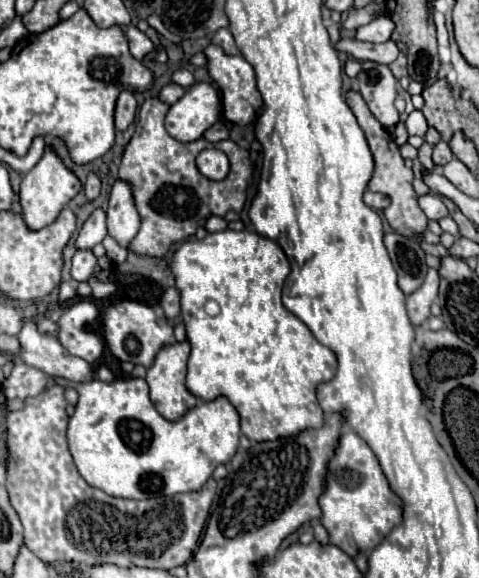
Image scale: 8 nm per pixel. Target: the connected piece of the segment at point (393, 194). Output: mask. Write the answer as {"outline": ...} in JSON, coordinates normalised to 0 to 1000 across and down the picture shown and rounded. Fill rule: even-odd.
{"outline":[[[727,159],[722,163],[722,176],[731,183],[731,190],[739,194],[752,221],[760,225],[764,239],[768,239],[768,253],[777,260],[777,270],[781,270],[781,280],[785,280],[785,291],[781,291],[781,301],[777,301],[777,311],[768,318],[768,329],[785,329],[785,332],[797,332],[797,336],[810,336],[818,353],[802,363],[802,377],[810,374],[810,388],[814,394],[835,405],[835,408],[868,408],[873,401],[885,401],[889,391],[894,391],[894,377],[885,374],[885,367],[877,363],[873,356],[873,343],[860,329],[860,311],[864,311],[864,298],[860,291],[852,291],[835,270],[835,260],[831,253],[823,249],[823,239],[810,232],[810,225],[802,225],[797,215],[789,215],[789,208],[777,201],[777,194],[768,190],[764,176],[756,173],[756,166],[747,159]]]}

